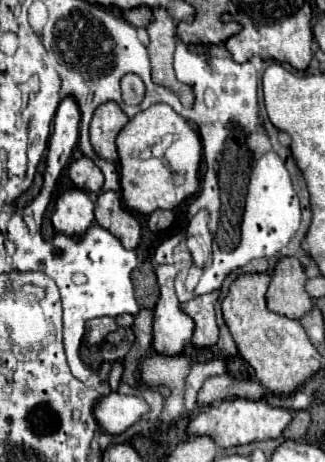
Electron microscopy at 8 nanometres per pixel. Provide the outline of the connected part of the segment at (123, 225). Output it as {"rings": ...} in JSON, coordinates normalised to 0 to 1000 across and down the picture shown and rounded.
{"rings":[[[311,416],[292,437],[292,481],[335,498],[385,537],[409,541],[434,515],[434,489],[354,416]]]}

